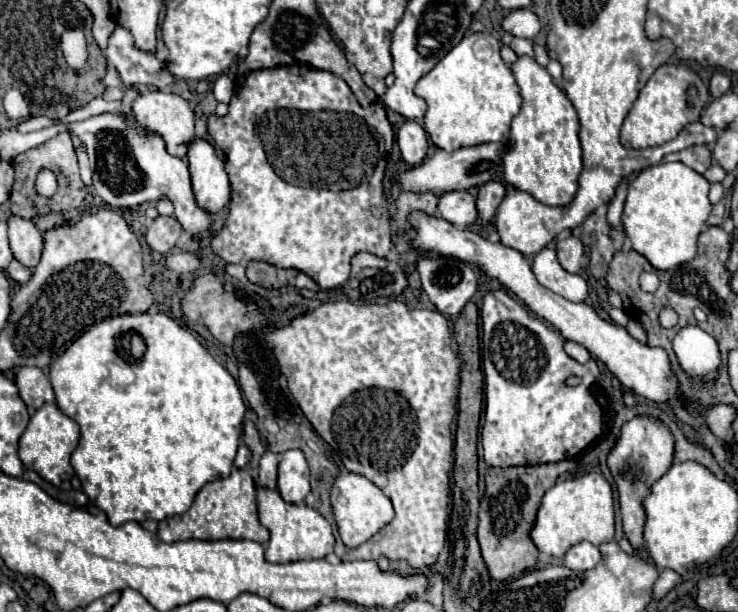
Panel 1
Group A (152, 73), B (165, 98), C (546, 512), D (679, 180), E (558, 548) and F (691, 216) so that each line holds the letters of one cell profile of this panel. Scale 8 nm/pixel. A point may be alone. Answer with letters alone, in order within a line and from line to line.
A
B
C E
D F

